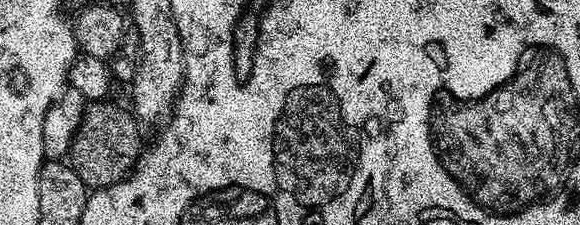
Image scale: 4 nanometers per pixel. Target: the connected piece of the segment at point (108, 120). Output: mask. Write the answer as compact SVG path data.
M92 100L85 105L84 115L72 141L70 164L85 186L92 190L101 190L127 178L142 153L141 127L125 107L124 110L115 106L112 100Z

